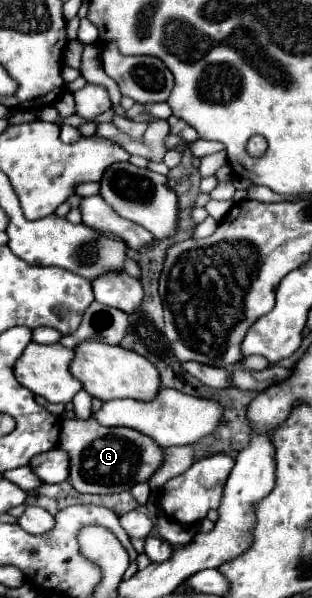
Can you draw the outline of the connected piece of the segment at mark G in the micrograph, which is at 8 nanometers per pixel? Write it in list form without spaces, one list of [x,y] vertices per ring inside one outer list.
[[[94,419],[62,421],[58,447],[68,453],[72,487],[82,491],[128,491],[132,485],[148,481],[160,467],[164,451],[150,437],[126,427],[102,427]]]

